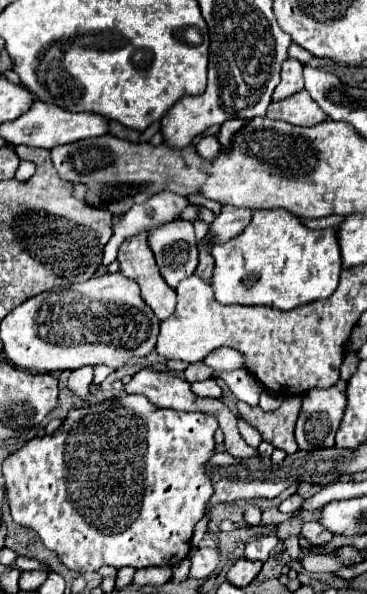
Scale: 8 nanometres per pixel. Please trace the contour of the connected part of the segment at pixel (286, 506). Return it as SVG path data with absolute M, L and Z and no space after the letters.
M295 493L295 495L287 497L285 501L281 501L279 511L281 511L281 513L291 513L291 515L295 515L295 513L299 513L299 511L301 511L303 503L305 503L305 499L303 499L301 495L297 495L297 493Z

